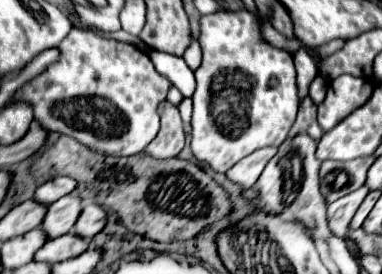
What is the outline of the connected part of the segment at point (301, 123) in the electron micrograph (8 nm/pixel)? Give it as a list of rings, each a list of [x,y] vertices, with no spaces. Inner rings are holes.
[[[306,97],[298,109],[298,117],[296,117],[296,123],[294,127],[290,129],[290,137],[296,137],[300,133],[306,133],[310,135],[312,139],[320,139],[324,135],[322,127],[318,125],[316,121],[316,105],[310,101],[310,97]]]

